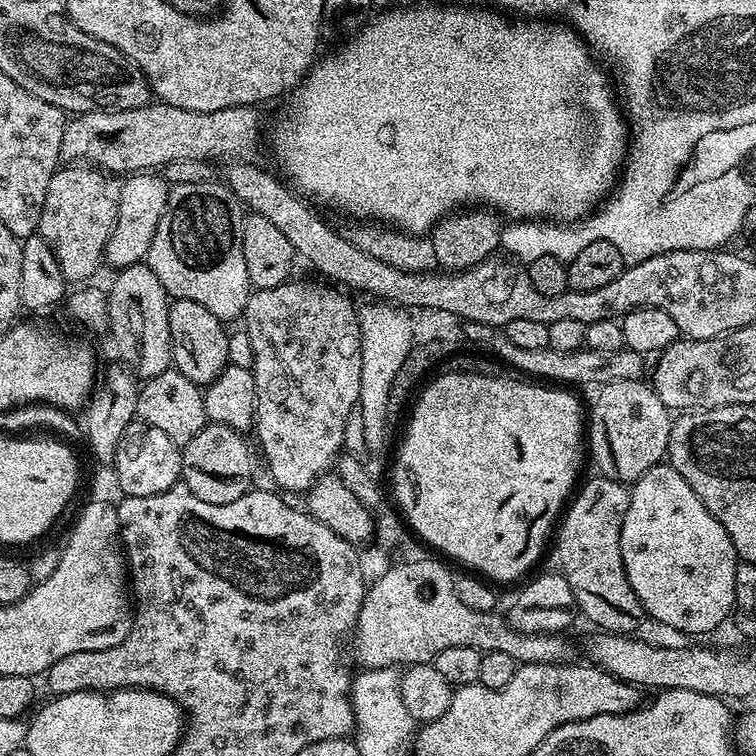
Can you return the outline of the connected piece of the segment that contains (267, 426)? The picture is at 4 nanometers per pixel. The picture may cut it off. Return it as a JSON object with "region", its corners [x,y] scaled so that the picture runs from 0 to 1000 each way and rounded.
{"region":[[[382,373],[380,376],[369,376],[361,381],[341,381],[337,382],[329,390],[325,405],[323,406],[323,415],[320,419],[320,434],[321,438],[328,440],[331,447],[331,458],[336,458],[336,479],[333,480],[333,493],[336,495],[336,511],[339,512],[339,553],[336,557],[336,573],[339,571],[339,582],[344,586],[344,593],[349,597],[349,608],[354,612],[354,624],[360,628],[360,635],[366,640],[364,644],[366,647],[374,648],[377,652],[381,651],[397,651],[397,653],[406,652],[407,647],[423,634],[425,630],[430,628],[443,615],[444,604],[450,602],[455,589],[455,575],[458,574],[459,556],[463,553],[466,545],[472,544],[472,534],[475,532],[475,511],[478,509],[478,491],[479,491],[479,452],[476,451],[476,437],[475,437],[475,421],[472,418],[472,403],[466,403],[463,398],[459,397],[456,388],[454,385],[446,384],[443,380],[431,378],[437,381],[427,381],[423,376],[390,376],[390,373]]]}

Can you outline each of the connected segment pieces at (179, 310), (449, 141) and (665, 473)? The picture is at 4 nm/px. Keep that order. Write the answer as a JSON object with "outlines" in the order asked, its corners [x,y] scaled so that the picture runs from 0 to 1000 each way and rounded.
{"outlines":[[[[229,396],[222,403],[225,421],[225,452],[228,454],[228,479],[234,492],[246,495],[251,505],[272,511],[294,495],[302,479],[302,447],[304,443],[298,425],[283,421],[272,405],[263,399]]],[[[540,5],[536,11],[520,8],[497,20],[493,20],[470,48],[456,52],[448,60],[448,63],[451,63],[447,69],[439,69],[435,74],[425,73],[414,83],[407,97],[403,98],[402,104],[386,118],[384,126],[380,128],[380,132],[382,131],[381,144],[366,156],[365,165],[360,169],[360,201],[365,205],[366,214],[370,216],[372,225],[369,224],[369,226],[374,229],[380,242],[393,255],[401,257],[413,265],[418,262],[421,266],[429,269],[431,274],[446,275],[447,279],[456,280],[460,286],[471,286],[466,288],[493,291],[509,299],[517,299],[528,306],[546,310],[570,308],[577,296],[587,290],[589,286],[595,286],[604,278],[618,276],[620,272],[639,272],[642,276],[655,278],[663,287],[673,286],[671,290],[677,294],[714,294],[721,288],[729,288],[735,294],[761,294],[779,284],[790,271],[804,263],[807,255],[817,242],[817,234],[833,200],[833,169],[828,163],[827,149],[817,136],[816,123],[815,127],[810,123],[807,112],[794,111],[798,108],[799,101],[788,91],[788,85],[783,81],[786,78],[786,70],[774,58],[771,48],[761,37],[746,29],[721,29],[714,24],[693,24],[687,28],[689,32],[676,32],[672,28],[676,25],[671,20],[663,19],[660,15],[652,13],[646,8],[642,8],[642,11],[614,12],[607,11],[603,5]]],[[[882,611],[870,612],[860,622],[854,622],[854,627],[849,627],[835,642],[833,649],[836,657],[823,690],[820,721],[823,722],[823,743],[828,754],[828,765],[839,780],[839,786],[844,786],[844,796],[849,796],[853,811],[861,819],[864,815],[870,824],[880,825],[881,829],[890,831],[894,836],[911,836],[915,841],[926,841],[930,836],[944,835],[963,813],[966,813],[964,816],[970,813],[974,804],[971,754],[976,745],[976,737],[971,728],[971,717],[966,717],[966,706],[960,706],[955,690],[950,690],[950,685],[944,685],[944,680],[939,680],[939,675],[934,675],[934,669],[929,669],[929,659],[923,659],[923,653],[918,653],[918,648],[913,648],[913,638],[907,638],[907,632],[902,632],[902,627],[897,627],[897,622],[892,622],[889,615]]]]}

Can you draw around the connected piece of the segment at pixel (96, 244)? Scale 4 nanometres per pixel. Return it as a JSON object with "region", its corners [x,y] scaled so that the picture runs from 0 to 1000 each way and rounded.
{"region":[[[79,220],[75,221],[73,230],[66,235],[66,246],[61,251],[61,272],[56,272],[56,288],[53,290],[53,306],[52,312],[60,317],[63,324],[71,331],[71,336],[77,341],[77,352],[82,352],[82,362],[86,372],[95,373],[95,370],[106,370],[101,373],[116,373],[122,364],[131,357],[132,349],[139,348],[138,327],[140,320],[146,315],[146,310],[151,304],[151,294],[153,292],[153,259],[143,250],[139,229],[120,221],[120,220]]]}

